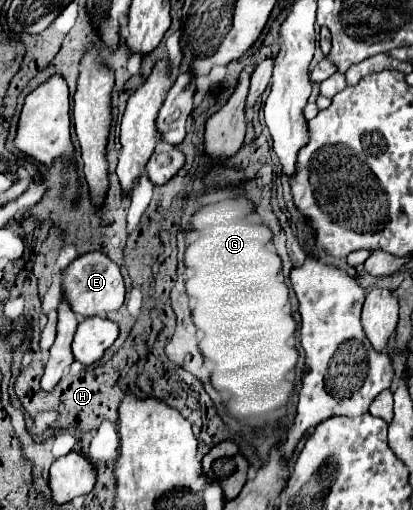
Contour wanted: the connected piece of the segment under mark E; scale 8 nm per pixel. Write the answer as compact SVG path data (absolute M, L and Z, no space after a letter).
M88 252L70 262L70 266L62 270L62 292L80 318L106 316L124 304L124 280L120 268L102 252Z

